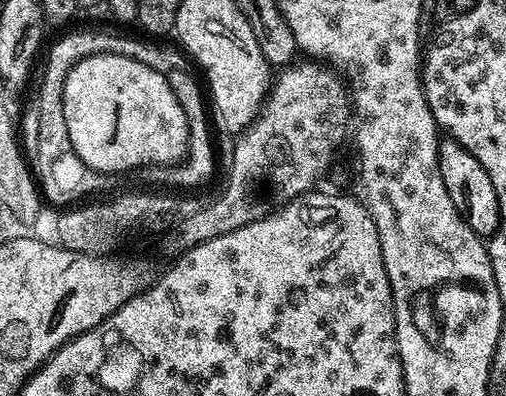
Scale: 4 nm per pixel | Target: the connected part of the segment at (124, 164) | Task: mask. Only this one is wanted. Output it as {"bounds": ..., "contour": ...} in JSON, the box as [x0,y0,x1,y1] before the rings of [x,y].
{"bounds":[63,55,189,175],"contour":[[[123,55],[88,57],[70,70],[63,87],[63,116],[71,149],[98,175],[125,173],[140,165],[173,167],[184,161],[189,152],[187,115],[183,115],[183,107],[179,107],[179,99],[175,99],[175,91],[171,91],[164,72],[152,64],[123,59]]]}

